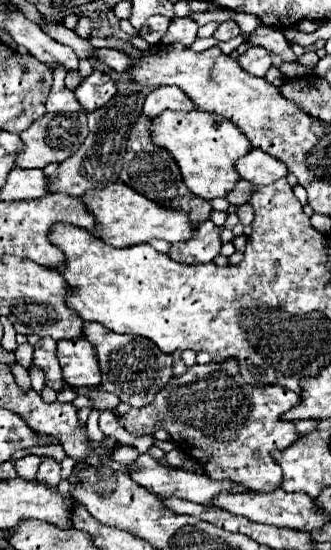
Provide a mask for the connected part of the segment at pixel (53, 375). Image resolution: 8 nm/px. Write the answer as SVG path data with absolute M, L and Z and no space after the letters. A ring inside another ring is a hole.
M40 338L34 346L34 366L40 366L46 372L46 384L56 392L62 388L62 372L56 362L56 340Z

